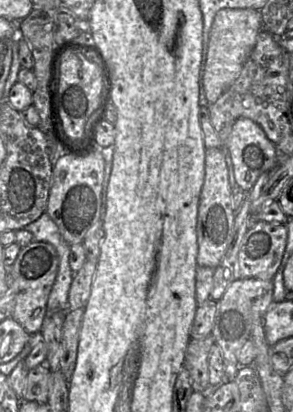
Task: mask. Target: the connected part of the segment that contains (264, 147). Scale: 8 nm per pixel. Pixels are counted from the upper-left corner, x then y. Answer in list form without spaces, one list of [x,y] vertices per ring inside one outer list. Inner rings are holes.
[[[236,120],[226,146],[238,186],[245,191],[252,190],[259,176],[277,165],[275,145],[253,120]]]

